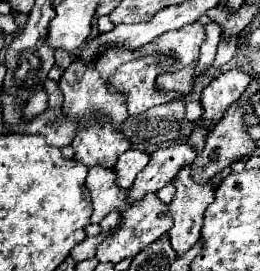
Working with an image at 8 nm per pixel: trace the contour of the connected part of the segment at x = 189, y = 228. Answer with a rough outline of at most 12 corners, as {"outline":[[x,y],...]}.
{"outline":[[190,166],[172,180],[172,246],[200,240],[204,210],[214,202],[212,186],[196,186]]}

